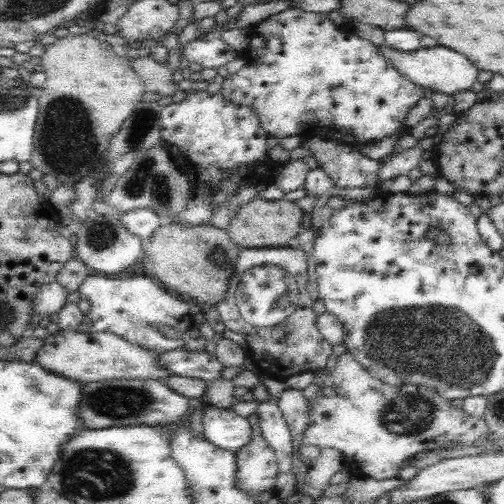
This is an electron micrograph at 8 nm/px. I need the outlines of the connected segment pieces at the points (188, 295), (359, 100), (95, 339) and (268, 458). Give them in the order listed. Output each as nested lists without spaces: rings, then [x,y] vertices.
[[[165,222],[158,225],[150,235],[148,242],[143,243],[143,254],[140,266],[144,266],[146,276],[154,278],[168,291],[198,304],[210,303],[211,306],[221,301],[225,286],[230,281],[239,250],[231,242],[226,229],[216,229],[212,225],[194,226],[188,223]]]
[[[286,8],[274,16],[268,16],[266,20],[262,20],[260,24],[254,26],[247,32],[249,37],[248,60],[243,68],[241,68],[235,75],[228,75],[219,88],[224,97],[229,98],[230,102],[238,103],[242,107],[253,108],[257,112],[258,120],[261,120],[262,130],[266,130],[266,134],[270,138],[287,138],[298,136],[304,140],[312,138],[320,138],[324,141],[335,141],[342,145],[347,145],[358,149],[360,146],[368,146],[369,144],[378,143],[384,138],[394,136],[399,131],[406,129],[404,121],[408,113],[421,98],[424,98],[424,91],[422,87],[416,86],[410,82],[404,74],[393,66],[392,62],[387,62],[385,58],[381,57],[380,50],[368,42],[364,38],[360,38],[354,34],[349,25],[336,26],[328,21],[326,13],[312,13],[309,11],[298,10],[297,8]]]
[[[72,330],[47,334],[38,347],[32,360],[37,362],[50,374],[61,375],[62,378],[73,379],[82,385],[89,382],[102,382],[114,379],[156,379],[171,376],[161,370],[157,362],[156,351],[146,350],[145,347],[136,346],[117,334],[96,332],[83,333]]]
[[[244,410],[251,433],[249,441],[235,453],[237,463],[237,486],[245,494],[262,494],[274,490],[277,466],[271,448],[261,437],[259,420],[252,410]]]

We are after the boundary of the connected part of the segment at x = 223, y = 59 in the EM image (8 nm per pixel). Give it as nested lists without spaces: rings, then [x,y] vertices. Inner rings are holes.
[[[220,9],[214,17],[214,32],[210,32],[206,38],[196,38],[181,46],[179,52],[181,56],[185,56],[184,62],[199,62],[203,68],[216,69],[238,56],[238,52],[220,38],[225,30],[221,24],[228,20],[228,9]]]

